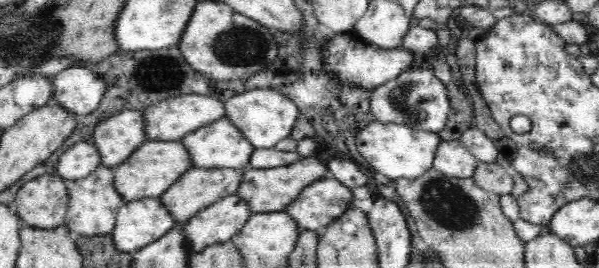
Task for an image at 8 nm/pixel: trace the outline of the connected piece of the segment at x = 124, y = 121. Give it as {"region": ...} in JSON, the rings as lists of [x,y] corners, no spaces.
{"region":[[[137,109],[124,110],[97,123],[92,141],[100,151],[101,165],[115,168],[148,140],[145,116]]]}

